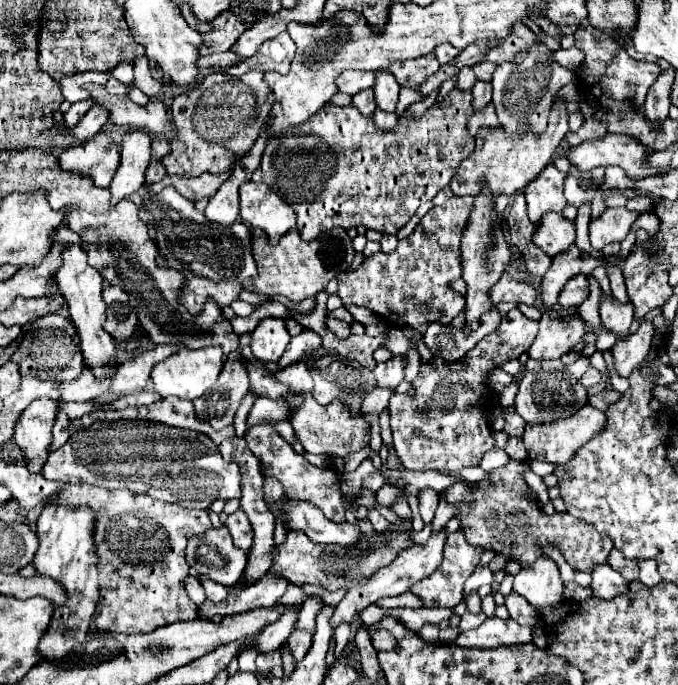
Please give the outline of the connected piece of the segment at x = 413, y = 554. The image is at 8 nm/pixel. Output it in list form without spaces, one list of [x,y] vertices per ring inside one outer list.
[[[441,529],[439,533],[433,533],[425,545],[413,545],[413,547],[409,547],[407,551],[403,551],[391,565],[379,569],[365,585],[359,585],[359,583],[357,583],[357,585],[349,587],[347,593],[345,593],[345,599],[337,605],[337,609],[335,609],[333,617],[331,617],[333,627],[337,627],[337,625],[343,623],[343,621],[347,621],[347,623],[353,621],[361,609],[365,609],[367,605],[375,603],[377,599],[381,599],[381,597],[391,597],[391,595],[401,595],[401,593],[409,591],[409,587],[411,587],[413,583],[417,583],[419,579],[425,579],[427,575],[431,575],[431,573],[441,565],[441,561],[443,561],[443,547],[445,547],[445,541],[447,541],[447,531]]]

